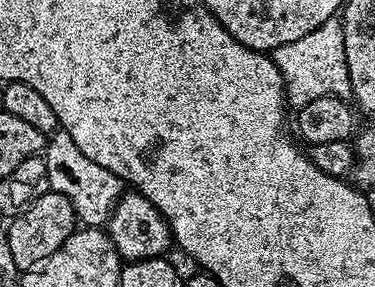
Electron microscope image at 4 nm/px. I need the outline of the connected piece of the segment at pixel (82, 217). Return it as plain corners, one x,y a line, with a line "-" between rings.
62,129
54,131
47,140
44,150
46,161
47,181
49,190
62,193
69,198
74,206
77,220
83,226
99,227
105,226
124,191
123,180
112,173
110,169
104,169
87,157
86,153
74,144
70,133

